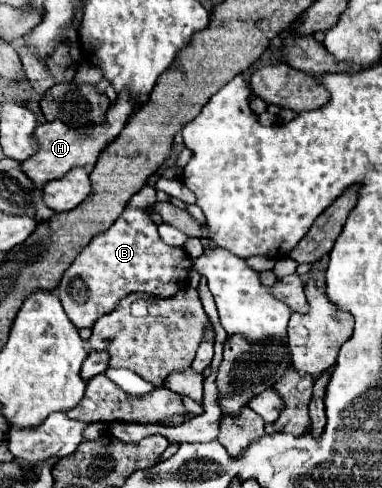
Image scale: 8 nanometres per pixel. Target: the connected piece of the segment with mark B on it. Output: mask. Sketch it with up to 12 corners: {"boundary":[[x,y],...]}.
{"boundary":[[156,190],[130,198],[56,294],[78,330],[128,294],[172,298],[192,258],[160,240]]}

